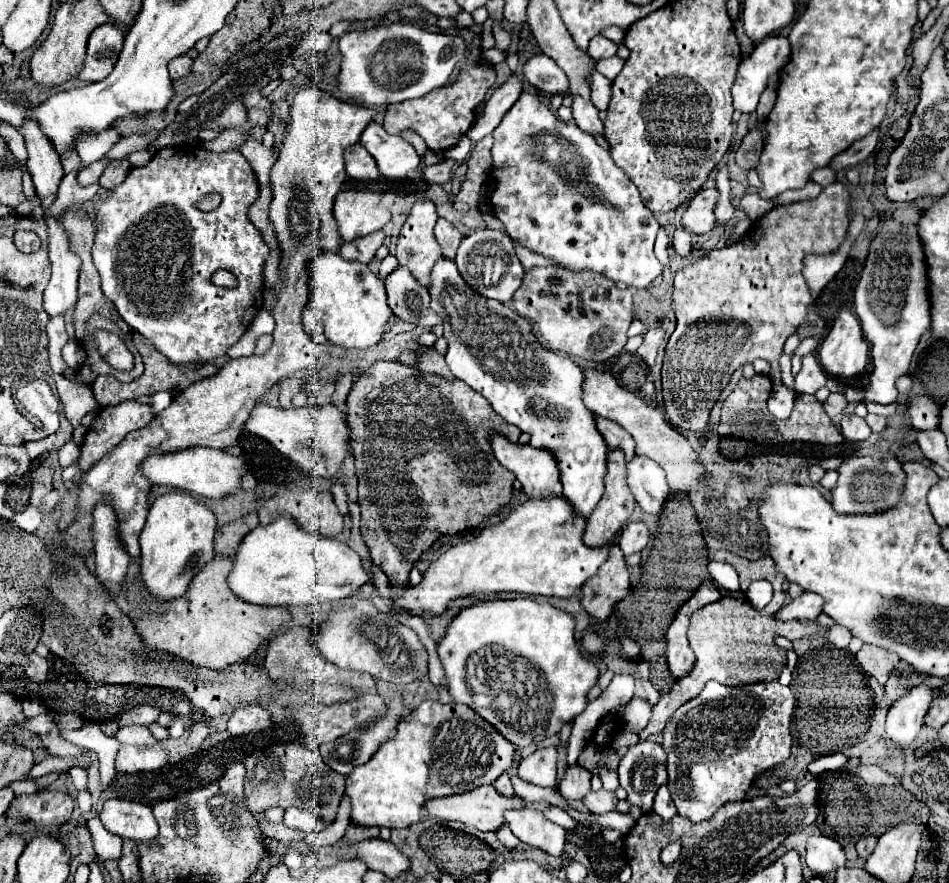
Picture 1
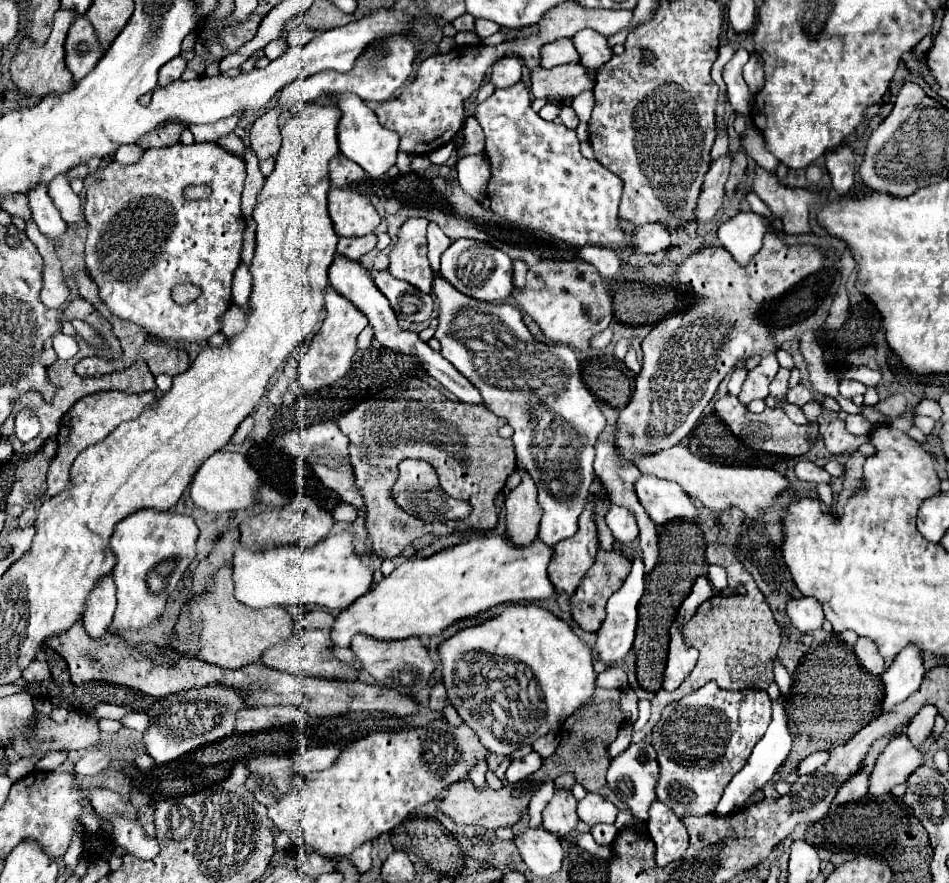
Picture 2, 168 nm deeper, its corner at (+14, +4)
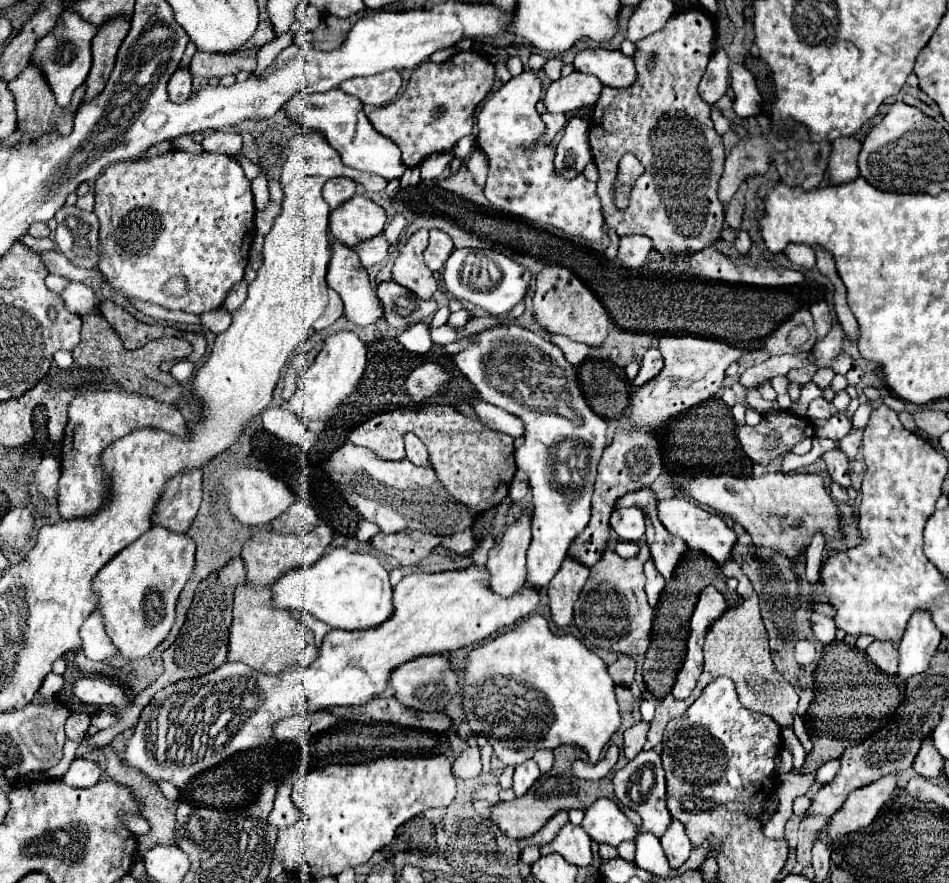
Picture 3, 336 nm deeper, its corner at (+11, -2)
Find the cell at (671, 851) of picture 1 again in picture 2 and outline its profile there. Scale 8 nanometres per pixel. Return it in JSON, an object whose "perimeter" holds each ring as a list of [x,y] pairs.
{"perimeter":[[[654,800],[654,804],[650,804],[648,814],[650,818],[646,822],[646,828],[656,844],[656,864],[666,866],[684,854],[688,846],[688,832],[678,816],[670,812],[670,808],[660,800]]]}

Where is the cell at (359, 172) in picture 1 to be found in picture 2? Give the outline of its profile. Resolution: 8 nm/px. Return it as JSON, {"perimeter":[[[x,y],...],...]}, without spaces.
{"perimeter":[[[338,154],[330,160],[330,182],[332,186],[346,186],[350,182],[360,182],[366,176],[366,172],[362,172],[362,168],[358,168],[358,164],[354,164],[352,160],[346,160],[346,156]]]}

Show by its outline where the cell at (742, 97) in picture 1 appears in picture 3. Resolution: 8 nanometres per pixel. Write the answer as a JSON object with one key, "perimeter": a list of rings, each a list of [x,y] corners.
{"perimeter":[[[735,64],[731,68],[731,88],[735,94],[735,102],[733,102],[735,114],[739,118],[757,116],[761,110],[761,94],[757,90],[753,74],[745,66]]]}

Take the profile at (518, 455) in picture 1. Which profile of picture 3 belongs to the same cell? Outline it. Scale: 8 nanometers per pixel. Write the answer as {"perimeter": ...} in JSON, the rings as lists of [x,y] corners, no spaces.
{"perimeter":[[[521,512],[517,522],[507,526],[503,538],[489,550],[489,588],[501,598],[511,598],[525,584],[525,558],[531,542],[529,512]]]}

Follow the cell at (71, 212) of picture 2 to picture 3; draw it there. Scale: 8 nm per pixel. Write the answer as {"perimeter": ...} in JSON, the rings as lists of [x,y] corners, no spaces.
{"perimeter":[[[63,206],[55,214],[55,220],[59,222],[55,230],[55,242],[61,254],[65,254],[75,266],[85,266],[85,268],[97,266],[99,262],[99,220],[97,216],[93,212],[79,210],[75,206]]]}

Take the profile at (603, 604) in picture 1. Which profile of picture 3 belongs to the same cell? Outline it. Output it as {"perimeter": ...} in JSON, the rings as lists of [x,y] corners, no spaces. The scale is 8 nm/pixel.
{"perimeter":[[[639,546],[639,556],[621,558],[613,550],[605,550],[601,560],[591,568],[591,574],[575,604],[575,626],[581,636],[595,648],[613,650],[619,654],[645,654],[653,626],[653,610],[645,596],[643,564],[649,560],[649,546]]]}

